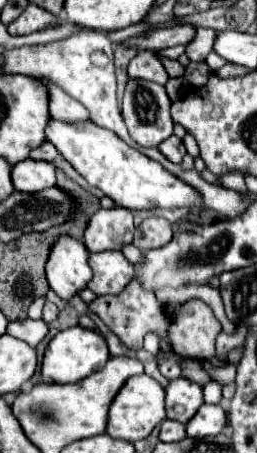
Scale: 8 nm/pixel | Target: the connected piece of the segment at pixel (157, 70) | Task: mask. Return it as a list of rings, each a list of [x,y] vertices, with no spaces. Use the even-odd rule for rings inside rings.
[[[141,51],[141,55],[135,55],[133,61],[129,63],[127,75],[129,79],[145,79],[145,81],[153,81],[159,85],[165,85],[169,79],[161,61],[151,51]]]

